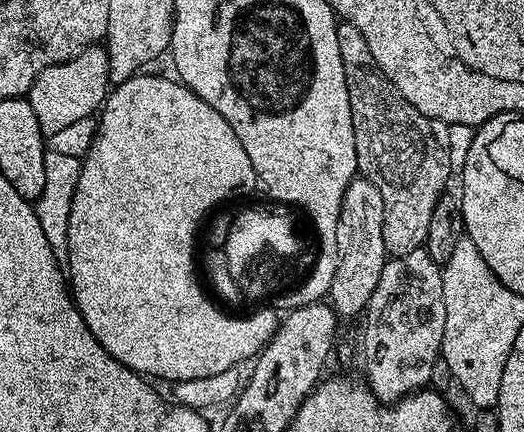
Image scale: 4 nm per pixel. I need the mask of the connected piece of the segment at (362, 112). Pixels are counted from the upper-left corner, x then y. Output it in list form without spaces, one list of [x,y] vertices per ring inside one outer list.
[[[339,21],[336,44],[340,44],[340,64],[344,64],[344,80],[348,84],[358,174],[376,184],[380,196],[384,196],[384,248],[387,255],[399,258],[425,247],[432,208],[436,208],[439,198],[447,189],[446,181],[452,177],[448,160],[448,126],[440,120],[424,116],[424,112],[416,112],[416,108],[404,100],[402,93],[378,69],[376,60],[372,60],[368,40],[360,36],[360,28],[356,28],[356,24]]]

